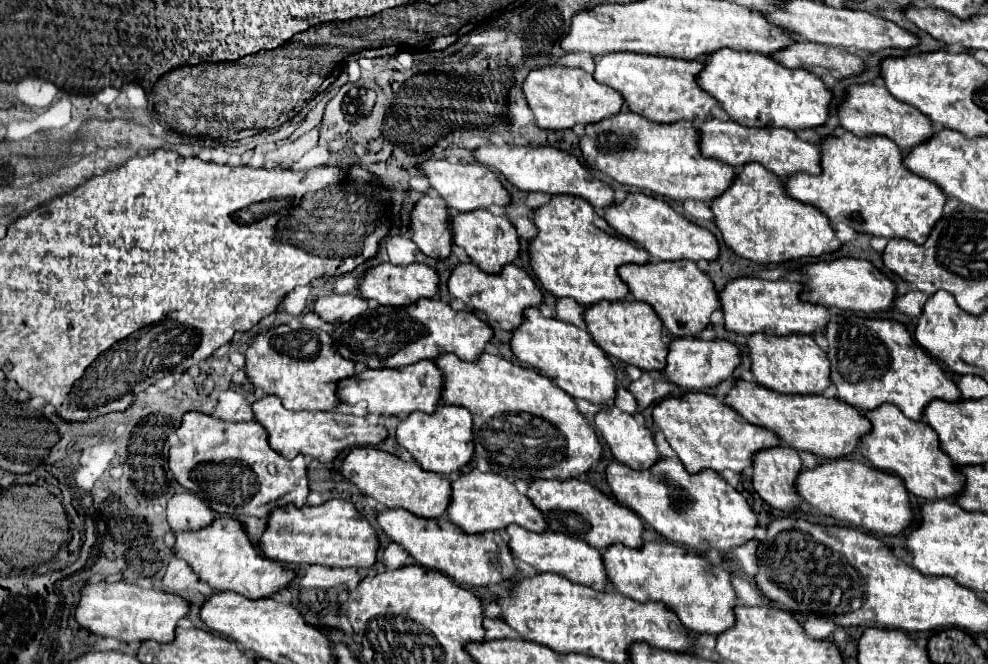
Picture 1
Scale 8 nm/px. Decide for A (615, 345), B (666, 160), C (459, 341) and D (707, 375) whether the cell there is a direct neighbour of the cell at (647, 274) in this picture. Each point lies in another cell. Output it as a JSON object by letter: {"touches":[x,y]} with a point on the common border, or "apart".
{"A":{"touches":[651,307]},"B":"apart","C":"apart","D":{"touches":[680,336]}}

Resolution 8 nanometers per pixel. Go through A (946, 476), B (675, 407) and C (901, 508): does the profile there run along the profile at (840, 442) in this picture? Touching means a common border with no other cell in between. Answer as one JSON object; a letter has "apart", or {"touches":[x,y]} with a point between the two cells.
{"A":{"touches":[869,430]},"B":{"touches":[760,426]},"C":{"touches":[834,459]}}

